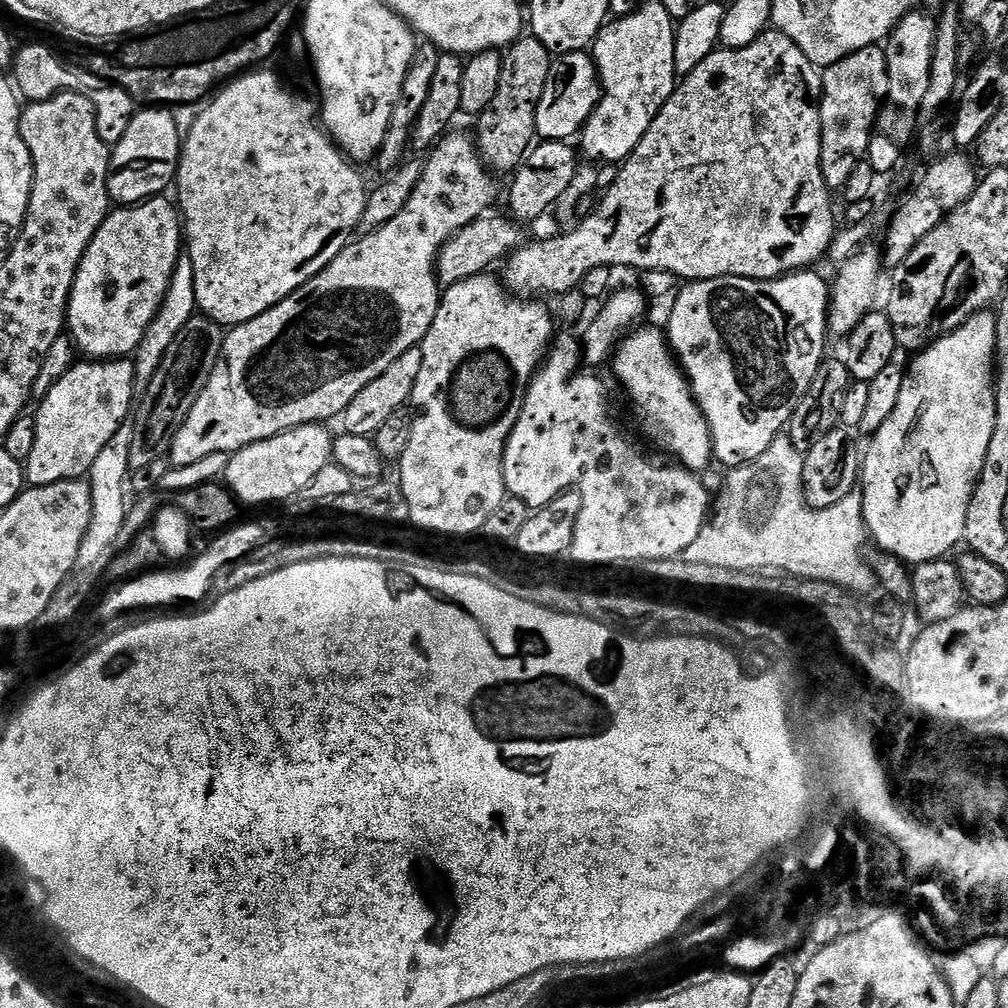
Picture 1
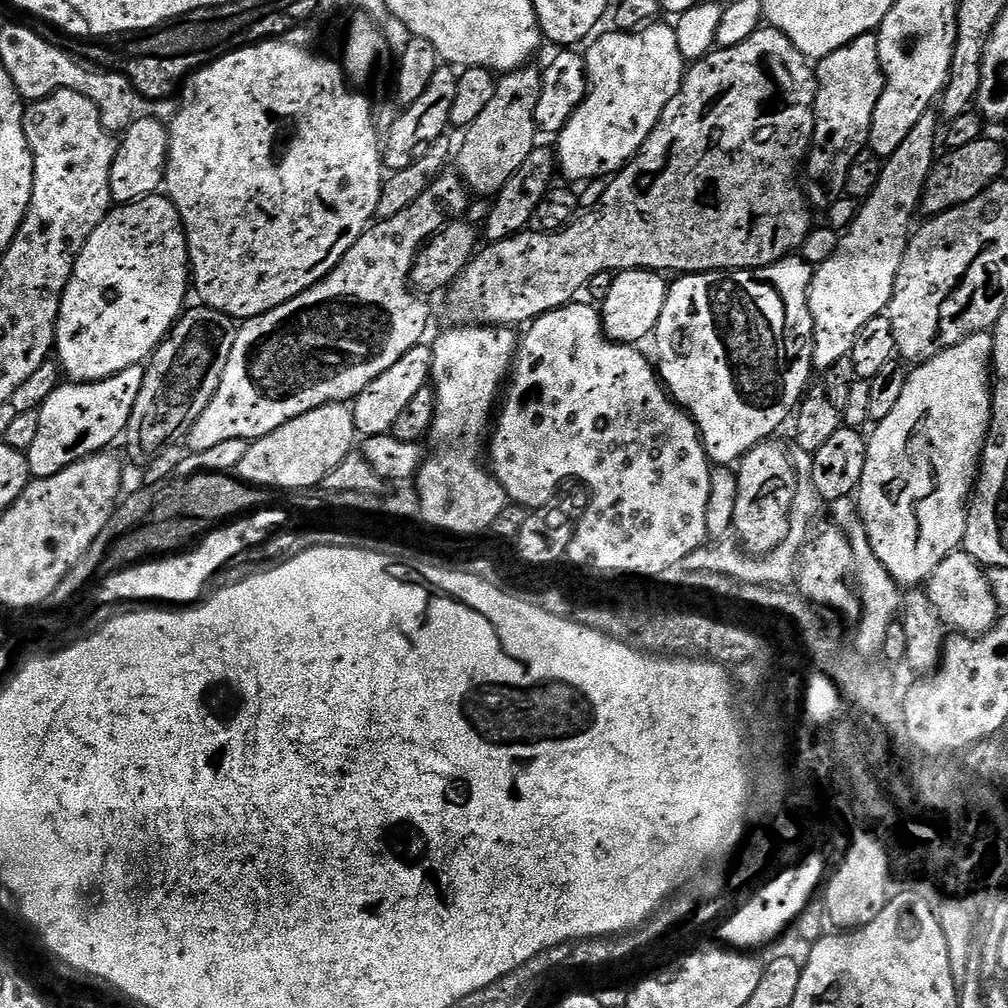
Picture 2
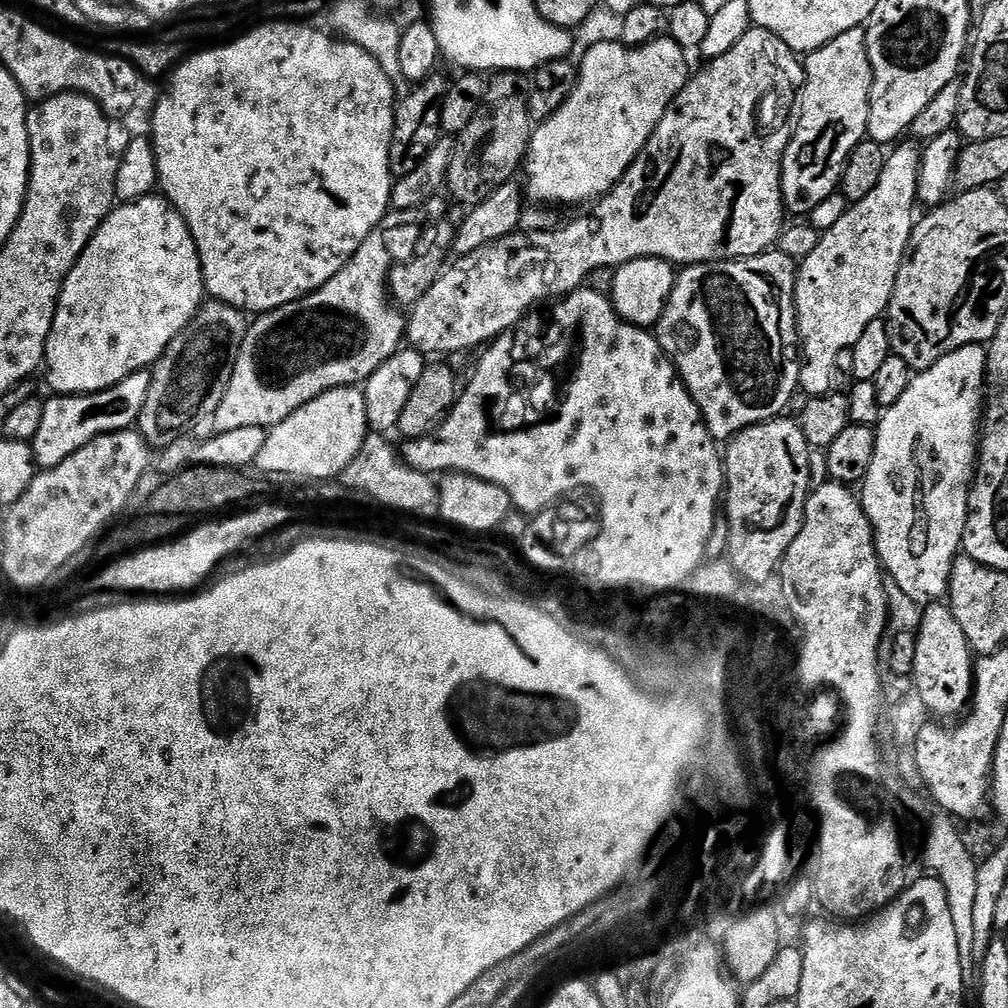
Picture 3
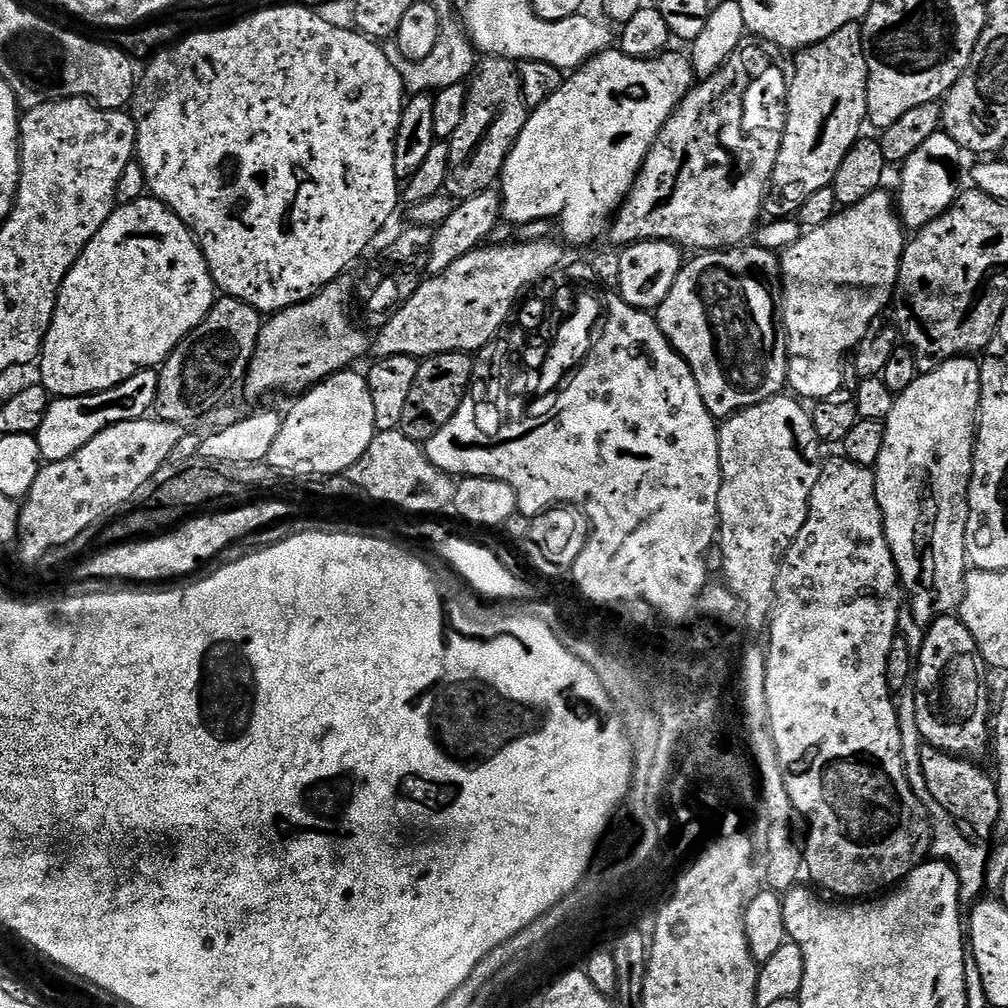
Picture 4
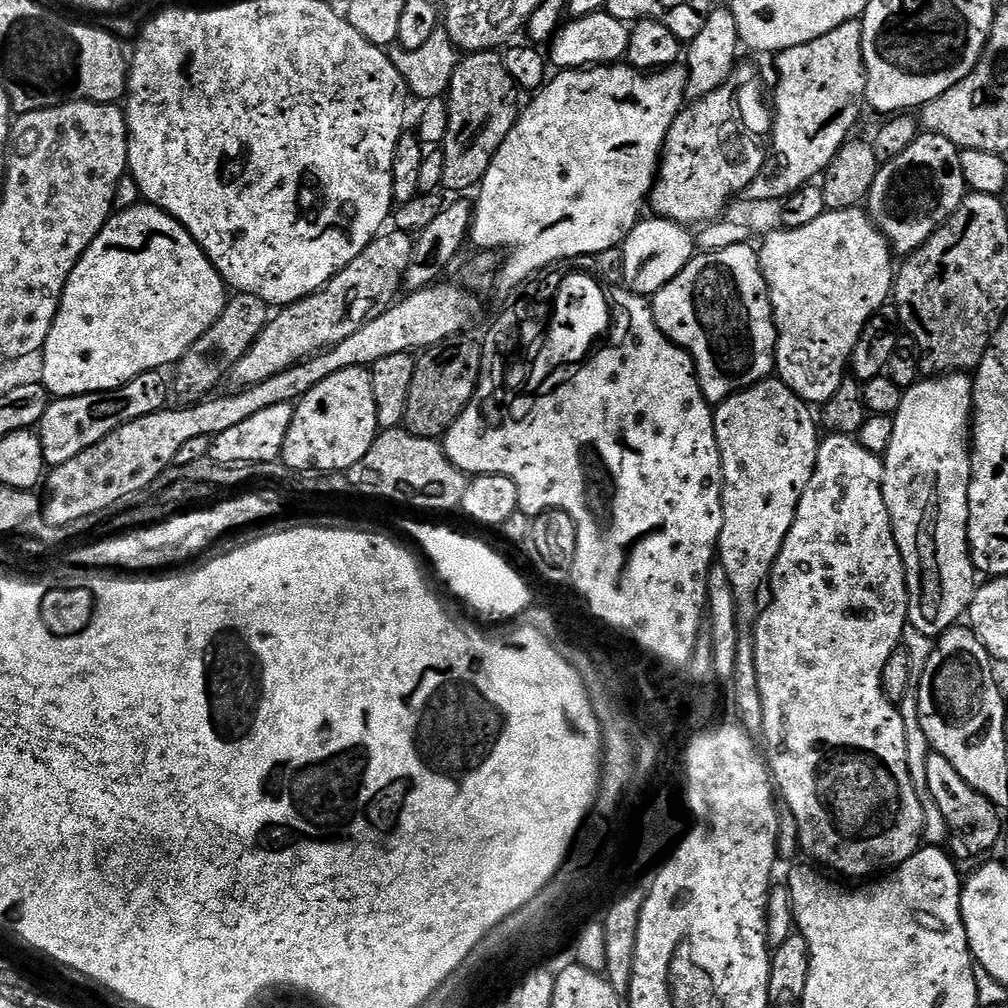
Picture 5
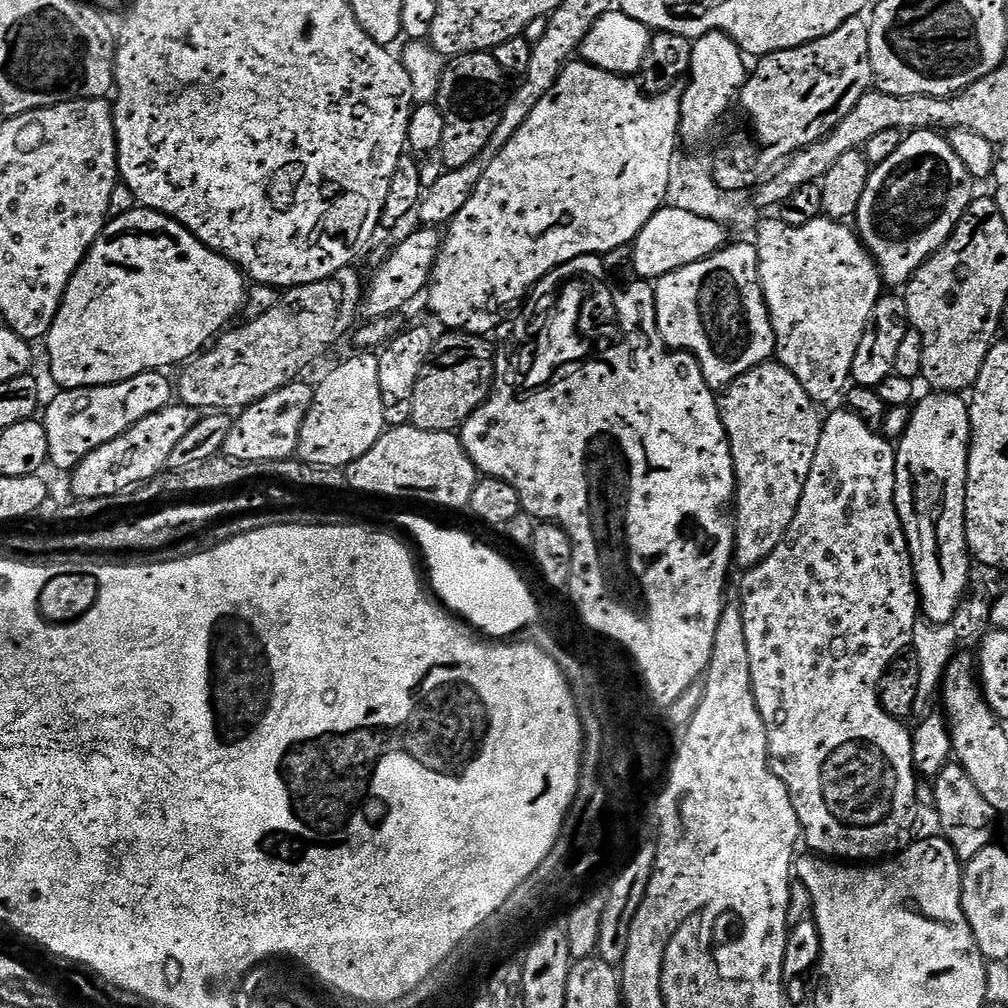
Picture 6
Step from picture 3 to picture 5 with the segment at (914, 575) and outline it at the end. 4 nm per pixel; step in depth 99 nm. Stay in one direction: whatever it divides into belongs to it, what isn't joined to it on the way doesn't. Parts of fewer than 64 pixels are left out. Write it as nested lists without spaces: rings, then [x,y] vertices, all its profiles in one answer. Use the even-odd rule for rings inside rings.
[[[940,374],[935,378],[921,379],[914,387],[907,389],[901,398],[901,405],[892,416],[894,438],[890,438],[888,451],[882,456],[884,501],[908,579],[908,624],[931,638],[939,638],[945,630],[961,623],[978,587],[978,573],[972,564],[972,554],[968,551],[972,381],[973,377],[968,374]]]

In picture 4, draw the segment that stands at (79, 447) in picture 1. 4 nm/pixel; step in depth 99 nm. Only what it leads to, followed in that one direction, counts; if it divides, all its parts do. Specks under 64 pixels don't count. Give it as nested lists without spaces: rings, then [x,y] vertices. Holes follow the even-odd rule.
[[[144,368],[126,382],[105,392],[53,399],[46,410],[46,418],[42,418],[42,426],[34,434],[41,457],[48,462],[70,458],[82,450],[82,446],[86,446],[94,434],[102,434],[102,430],[118,422],[145,419],[155,409],[158,386],[159,371],[156,368]]]

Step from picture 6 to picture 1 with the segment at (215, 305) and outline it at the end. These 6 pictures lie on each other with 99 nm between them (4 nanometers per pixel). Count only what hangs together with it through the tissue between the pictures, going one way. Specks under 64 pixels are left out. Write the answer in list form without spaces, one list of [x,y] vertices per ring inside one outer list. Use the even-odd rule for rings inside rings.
[[[153,198],[142,204],[120,206],[109,211],[108,217],[88,243],[74,278],[66,317],[67,335],[72,337],[72,343],[81,357],[93,360],[131,357],[164,301],[176,263],[182,255],[182,217],[177,205],[171,199],[164,199],[168,198]]]

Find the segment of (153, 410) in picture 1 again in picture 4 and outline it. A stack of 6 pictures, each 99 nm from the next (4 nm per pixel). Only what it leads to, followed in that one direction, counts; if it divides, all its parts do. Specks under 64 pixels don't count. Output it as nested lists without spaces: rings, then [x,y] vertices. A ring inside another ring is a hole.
[[[232,296],[219,297],[203,323],[175,347],[159,367],[159,386],[156,395],[155,415],[164,421],[186,426],[202,416],[207,417],[226,399],[226,394],[243,379],[252,360],[261,333],[263,315],[256,308]]]

